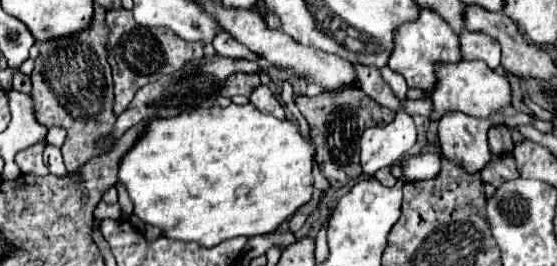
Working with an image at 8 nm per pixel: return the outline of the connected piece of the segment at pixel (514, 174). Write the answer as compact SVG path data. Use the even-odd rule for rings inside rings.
M511 155L493 157L493 161L481 171L483 183L489 183L493 187L499 187L501 183L505 183L505 179L517 179L517 177L519 177L519 171Z

